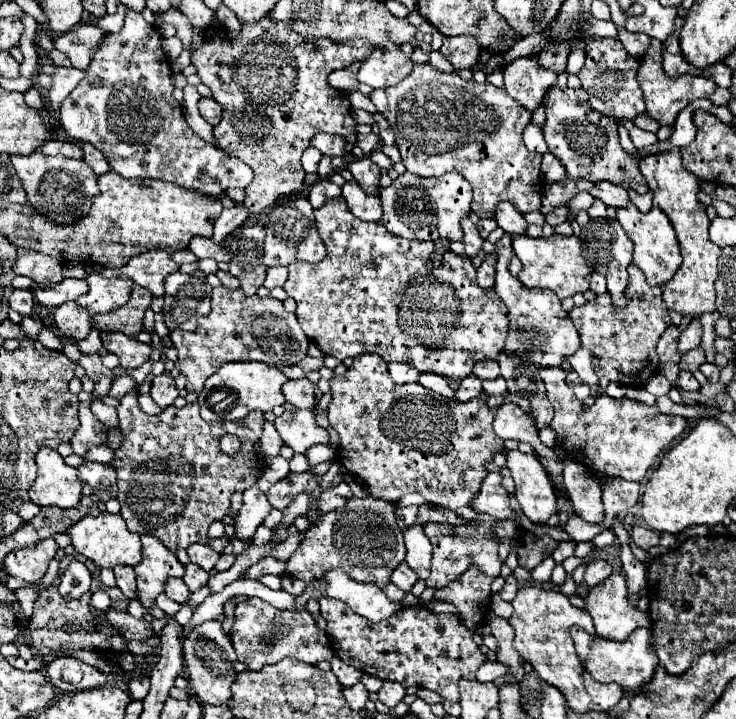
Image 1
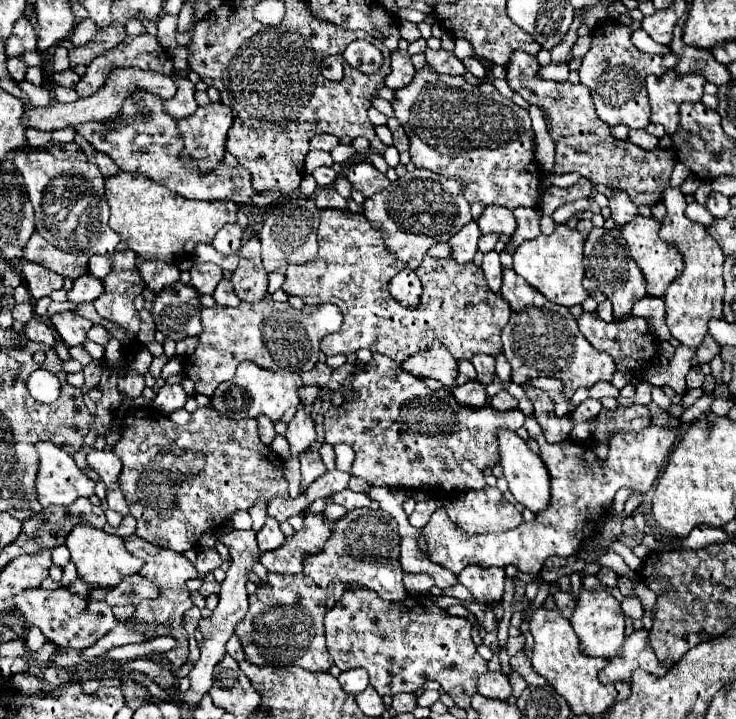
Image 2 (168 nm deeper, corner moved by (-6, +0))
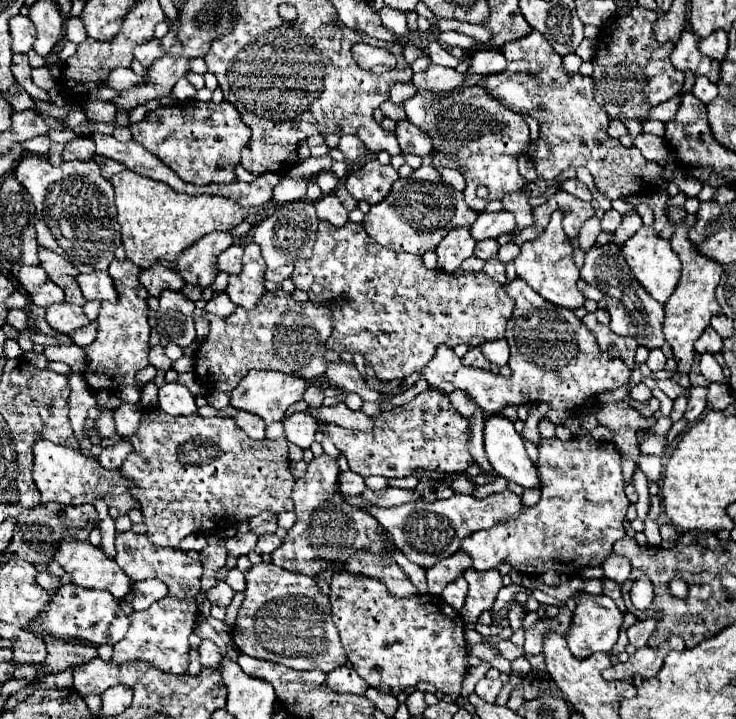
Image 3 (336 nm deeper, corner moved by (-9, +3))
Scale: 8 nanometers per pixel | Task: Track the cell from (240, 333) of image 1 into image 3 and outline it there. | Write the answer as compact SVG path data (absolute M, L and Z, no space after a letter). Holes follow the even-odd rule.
M282 288L266 292L252 310L236 308L228 318L218 318L206 310L200 316L210 320L210 334L194 356L194 374L204 390L230 392L250 370L278 370L312 380L324 374L326 340L332 334L334 300L294 302Z

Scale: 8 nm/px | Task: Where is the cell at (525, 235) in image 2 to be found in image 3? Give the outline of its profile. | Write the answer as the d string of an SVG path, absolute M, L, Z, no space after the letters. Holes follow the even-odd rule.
M508 242L508 244L504 244L504 246L500 246L500 250L498 250L498 258L500 260L504 260L504 264L506 262L510 262L510 260L514 260L514 256L520 252L520 246L516 244L516 242Z

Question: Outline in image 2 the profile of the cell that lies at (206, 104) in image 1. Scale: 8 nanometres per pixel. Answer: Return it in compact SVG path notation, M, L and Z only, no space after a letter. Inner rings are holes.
M221 101L209 103L205 107L197 107L193 115L179 119L177 127L184 141L181 152L183 161L189 165L189 159L199 159L199 165L197 165L199 171L213 171L225 157L225 137L227 137L231 123L233 123L233 111L227 105L223 105Z

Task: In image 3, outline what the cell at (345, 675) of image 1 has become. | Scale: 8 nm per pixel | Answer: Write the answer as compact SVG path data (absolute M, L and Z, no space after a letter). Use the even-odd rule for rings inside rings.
M336 668L334 672L328 674L326 684L334 690L334 692L350 692L350 694L364 694L368 690L368 684L358 676L358 672L354 672L352 668Z

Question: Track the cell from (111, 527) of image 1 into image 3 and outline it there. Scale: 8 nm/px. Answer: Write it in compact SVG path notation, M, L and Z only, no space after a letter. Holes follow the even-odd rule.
M64 540L58 548L58 552L54 554L54 560L72 574L72 582L82 586L82 588L94 588L94 590L108 590L112 596L116 596L118 600L124 598L130 592L130 576L126 576L126 572L122 572L122 568L118 568L116 560L106 556L104 550L100 546L90 544L88 540Z

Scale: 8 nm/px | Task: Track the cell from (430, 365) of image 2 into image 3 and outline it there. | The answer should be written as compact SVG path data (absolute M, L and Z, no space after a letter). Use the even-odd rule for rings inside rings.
M516 278L506 284L506 292L514 298L514 312L506 326L506 340L510 344L512 376L496 376L494 382L478 382L478 370L464 366L454 350L448 346L438 346L432 360L424 366L422 376L432 388L446 394L454 390L464 390L472 400L486 412L500 412L510 404L534 404L548 402L554 410L574 412L590 396L604 390L620 388L630 378L630 368L602 352L594 340L594 334L574 316L570 308L558 308L548 300L542 300L524 280Z

